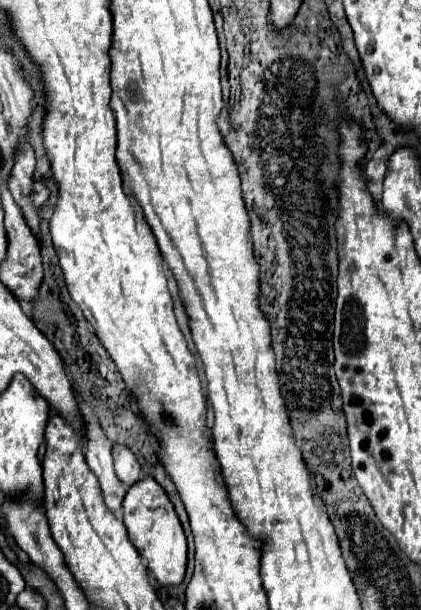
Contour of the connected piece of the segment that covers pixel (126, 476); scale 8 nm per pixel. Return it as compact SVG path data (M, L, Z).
M115 445L113 447L113 459L115 459L115 473L117 477L123 481L125 487L131 487L139 481L139 461L135 459L135 455L125 447L125 445Z

